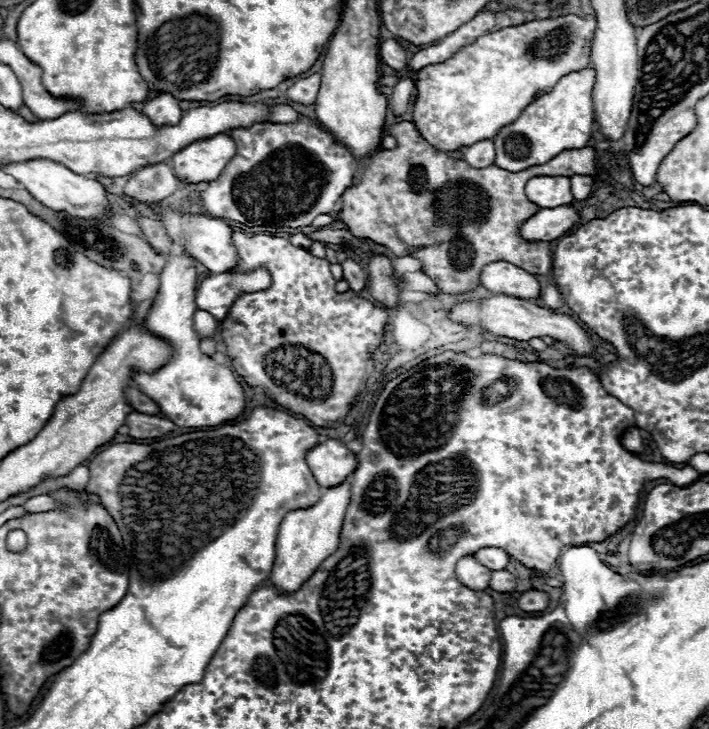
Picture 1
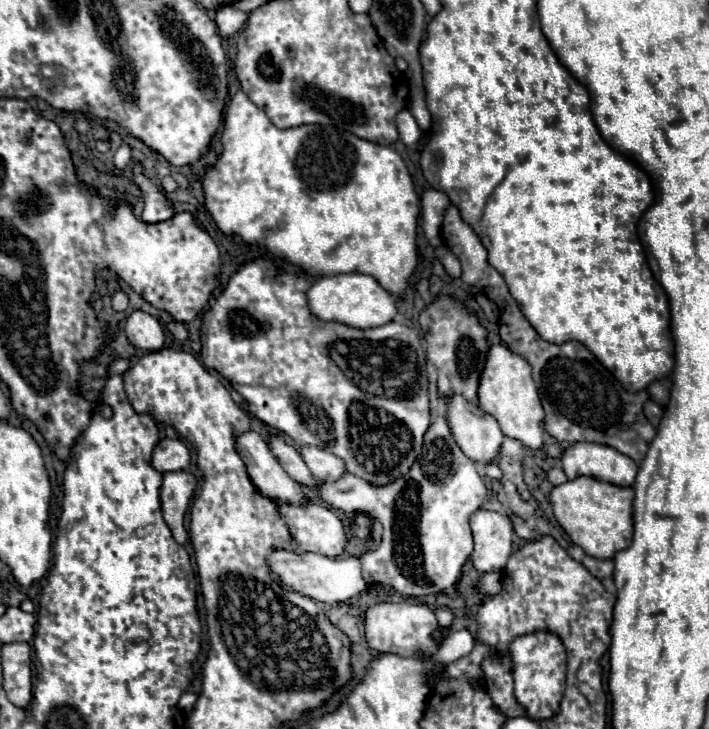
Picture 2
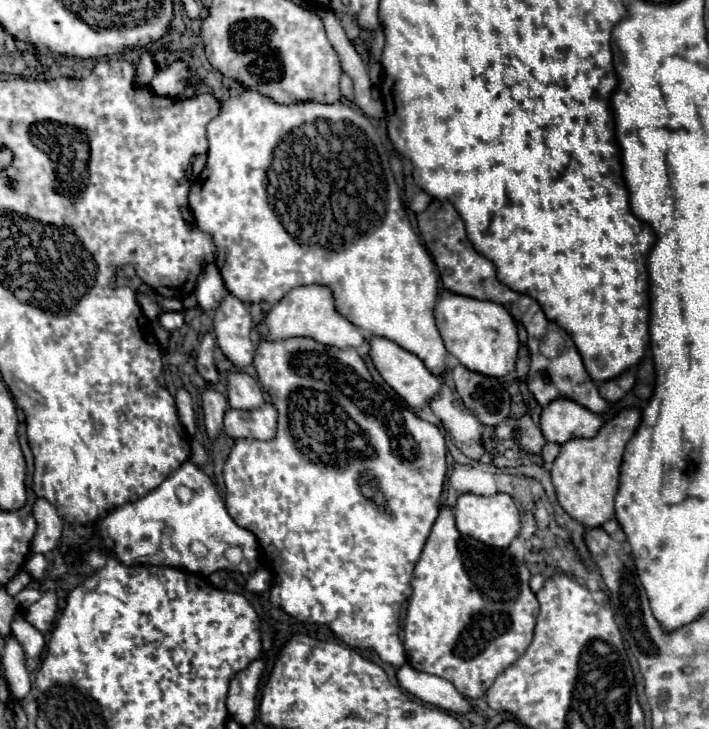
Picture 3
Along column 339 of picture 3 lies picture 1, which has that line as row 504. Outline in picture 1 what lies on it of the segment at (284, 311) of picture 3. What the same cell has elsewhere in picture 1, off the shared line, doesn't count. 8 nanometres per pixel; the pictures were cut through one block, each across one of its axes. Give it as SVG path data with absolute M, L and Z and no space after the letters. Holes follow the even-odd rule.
M348 476L342 484L322 490L320 500L310 508L290 510L280 522L278 540L276 540L276 560L270 574L270 582L284 592L296 592L312 572L326 560L332 552L336 552L340 542L340 528L344 522L344 512L350 502L350 484L352 476Z

